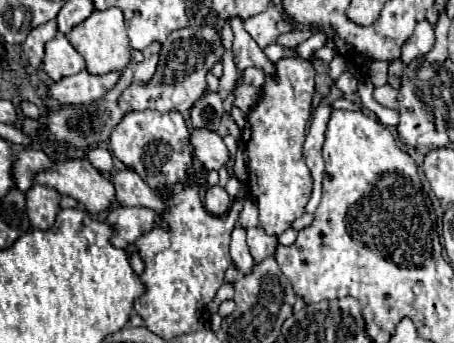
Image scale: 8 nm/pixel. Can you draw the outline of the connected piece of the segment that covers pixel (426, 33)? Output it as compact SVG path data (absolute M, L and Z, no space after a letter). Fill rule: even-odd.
M421 20L421 22L417 22L417 28L415 28L413 36L405 42L403 52L401 52L401 60L407 64L413 58L419 58L419 56L427 54L433 44L435 44L433 26L427 20Z

